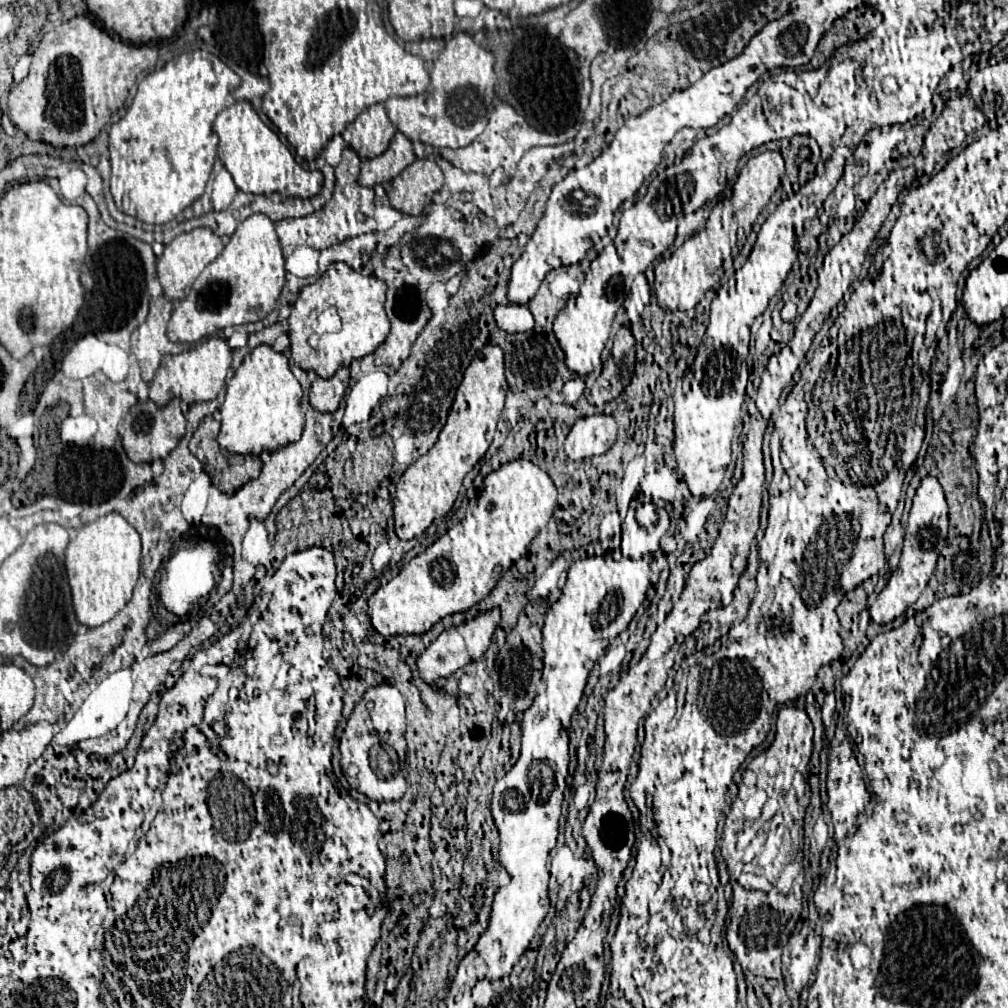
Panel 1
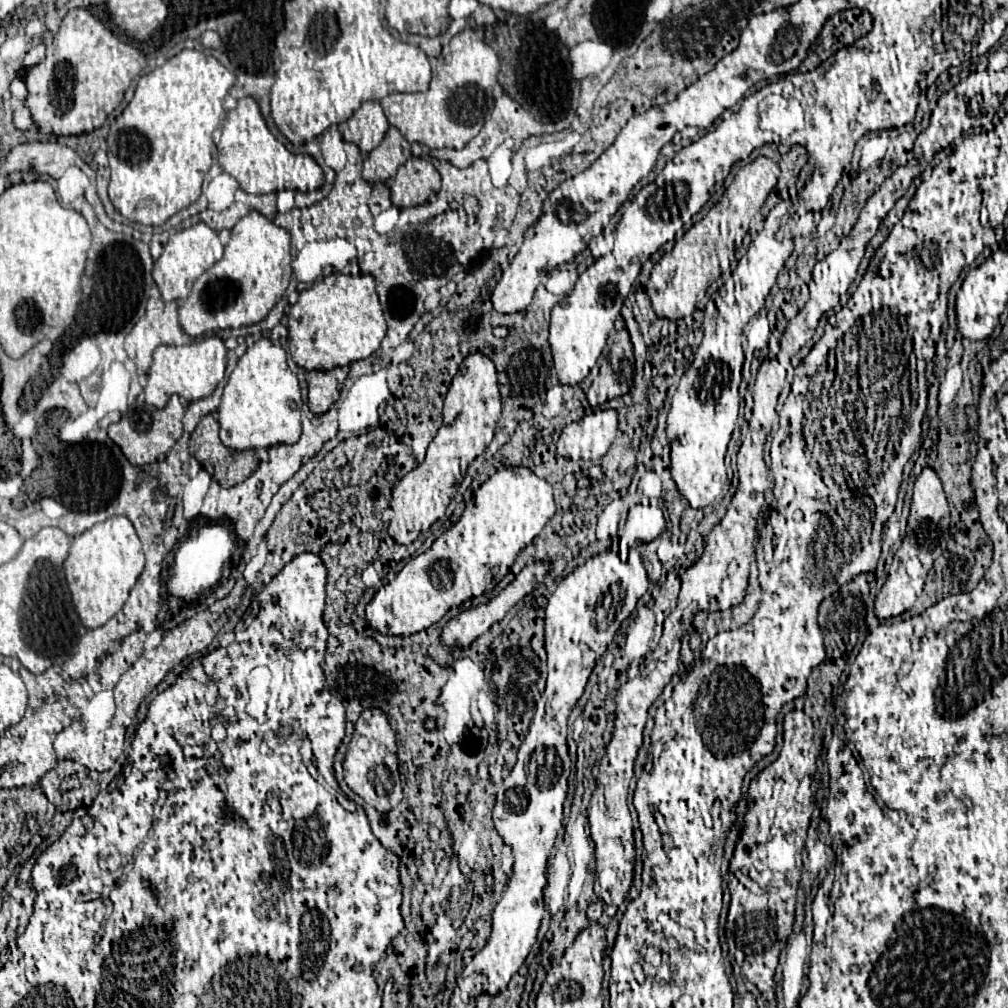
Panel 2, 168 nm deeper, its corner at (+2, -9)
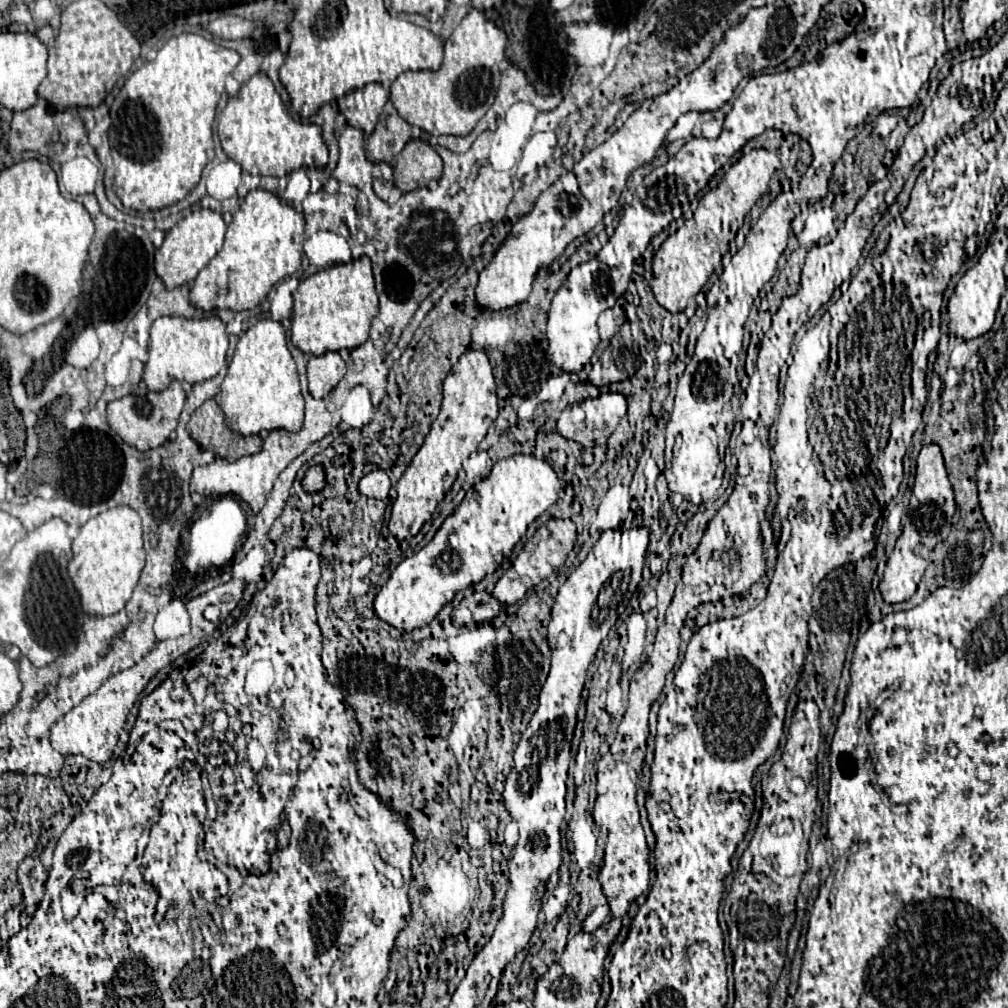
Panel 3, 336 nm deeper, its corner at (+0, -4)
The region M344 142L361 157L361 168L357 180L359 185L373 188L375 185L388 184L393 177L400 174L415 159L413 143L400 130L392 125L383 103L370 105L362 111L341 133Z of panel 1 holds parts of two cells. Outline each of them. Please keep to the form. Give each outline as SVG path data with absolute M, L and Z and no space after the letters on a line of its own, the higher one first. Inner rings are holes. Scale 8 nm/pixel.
M383 103L370 105L341 133L344 142L361 157L372 159L384 153L397 130L390 122Z
M397 130L384 153L372 159L361 160L360 174L357 177L359 185L373 188L392 181L393 177L417 159L412 151L412 144L410 139Z

